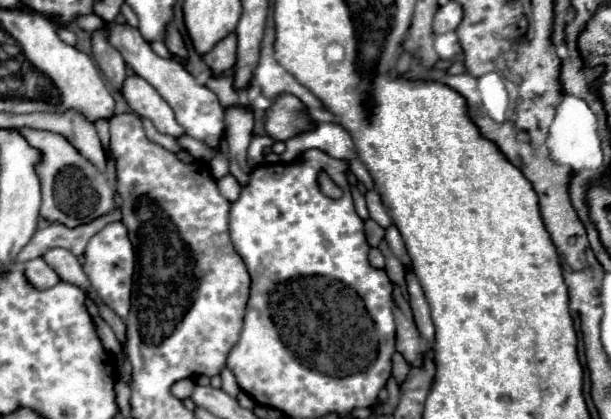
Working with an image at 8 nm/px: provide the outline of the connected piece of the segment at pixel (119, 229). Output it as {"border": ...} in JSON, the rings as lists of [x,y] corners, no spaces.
{"border":[[[110,223],[98,235],[94,235],[84,253],[84,273],[90,279],[96,295],[116,311],[122,319],[126,319],[130,311],[130,293],[132,293],[132,275],[134,275],[134,249],[128,237],[128,229],[124,223]]]}

